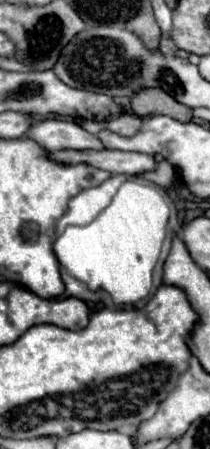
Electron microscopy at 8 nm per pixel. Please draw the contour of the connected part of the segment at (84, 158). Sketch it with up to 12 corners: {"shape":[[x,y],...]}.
{"shape":[[58,150],[60,164],[90,164],[110,174],[140,174],[156,168],[142,152]]}

